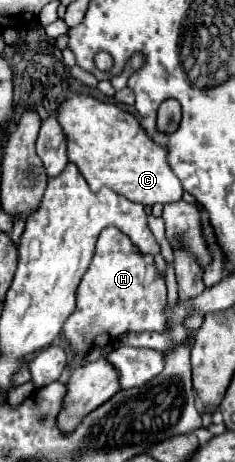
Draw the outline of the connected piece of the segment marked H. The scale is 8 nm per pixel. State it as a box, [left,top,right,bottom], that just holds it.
[62,226,166,356]

